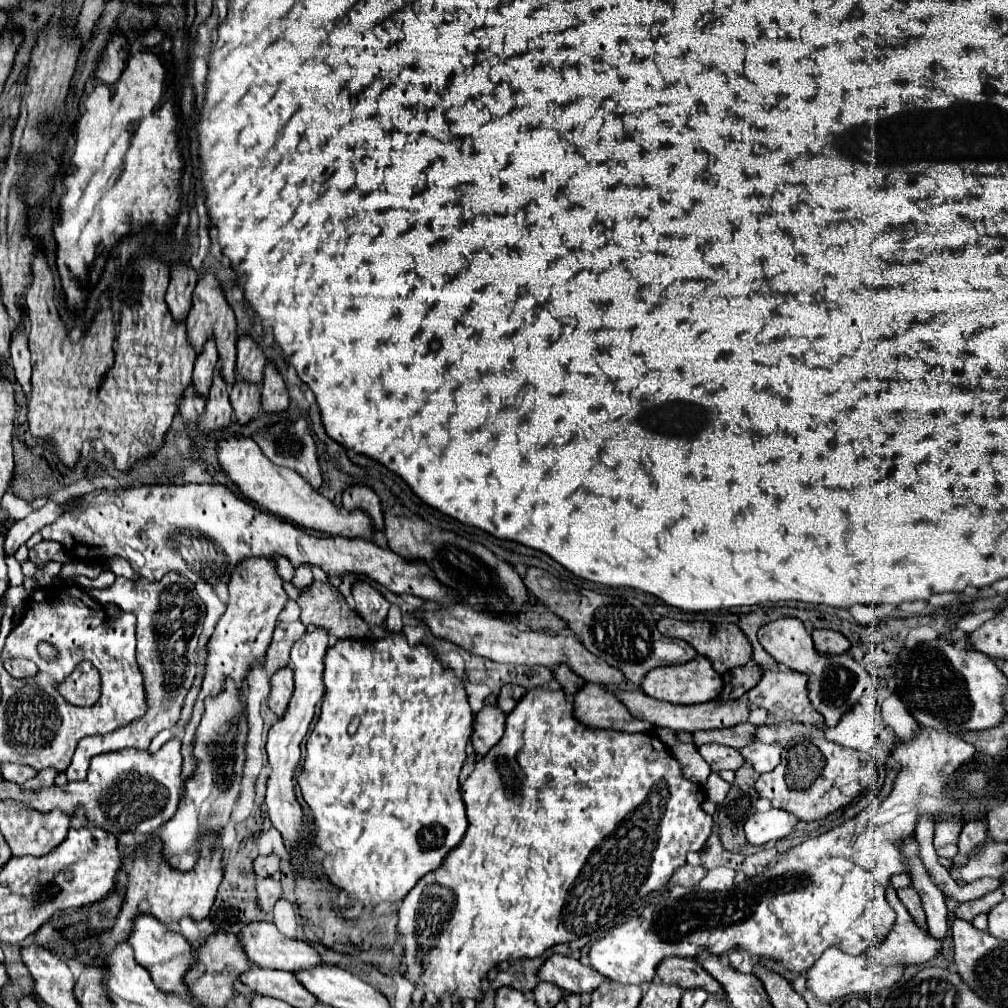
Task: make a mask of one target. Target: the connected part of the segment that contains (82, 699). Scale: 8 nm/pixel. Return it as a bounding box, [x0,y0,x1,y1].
[59,661,99,707]

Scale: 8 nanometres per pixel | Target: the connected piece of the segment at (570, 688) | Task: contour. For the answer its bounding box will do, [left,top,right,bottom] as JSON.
[553,665,585,697]

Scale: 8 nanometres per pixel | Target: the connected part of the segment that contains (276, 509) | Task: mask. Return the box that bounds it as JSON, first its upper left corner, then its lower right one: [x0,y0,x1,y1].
[219,439,373,537]

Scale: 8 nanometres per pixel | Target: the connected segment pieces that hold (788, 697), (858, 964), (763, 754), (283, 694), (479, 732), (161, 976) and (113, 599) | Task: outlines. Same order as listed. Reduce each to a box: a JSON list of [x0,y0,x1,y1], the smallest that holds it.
[[745,671,825,725],[807,949,903,1003],[741,743,781,775],[269,667,293,717],[471,705,505,755],[127,915,195,999],[67,573,205,781]]

